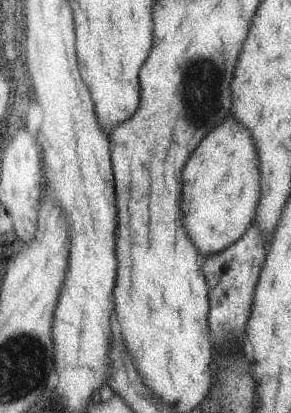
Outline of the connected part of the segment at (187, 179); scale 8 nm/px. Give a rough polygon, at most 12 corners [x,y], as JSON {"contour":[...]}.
{"contour":[[226,119],[184,169],[188,233],[210,257],[251,227],[258,159]]}

